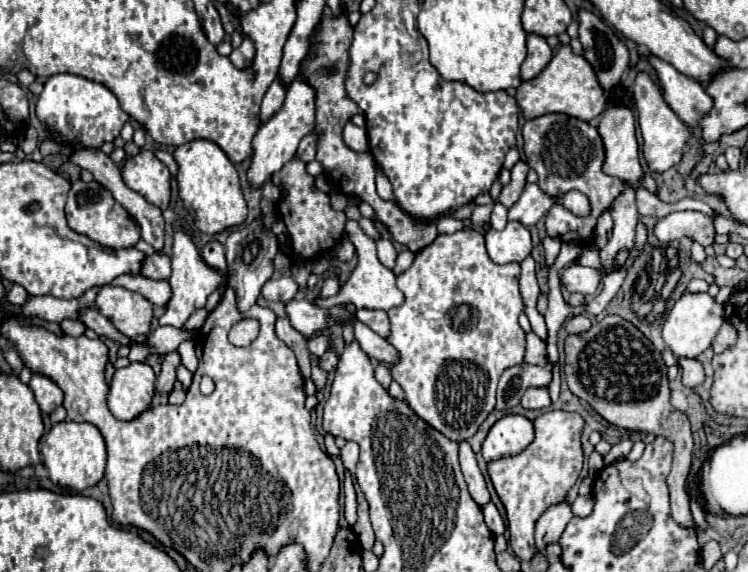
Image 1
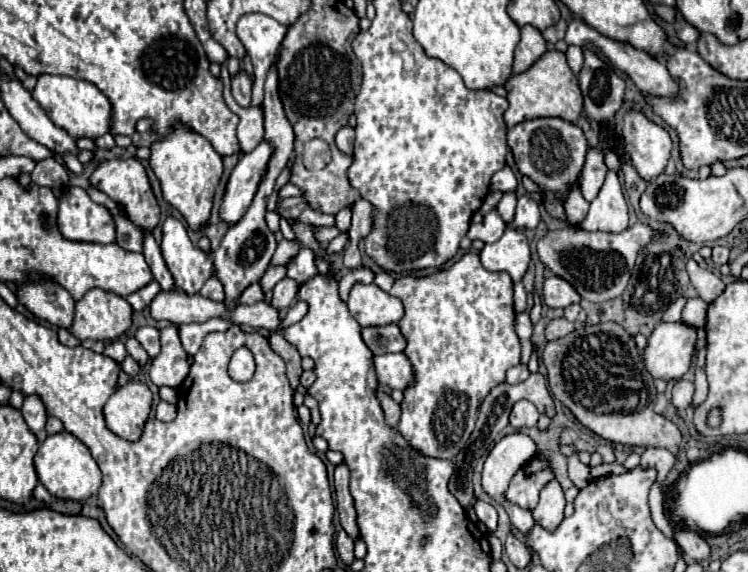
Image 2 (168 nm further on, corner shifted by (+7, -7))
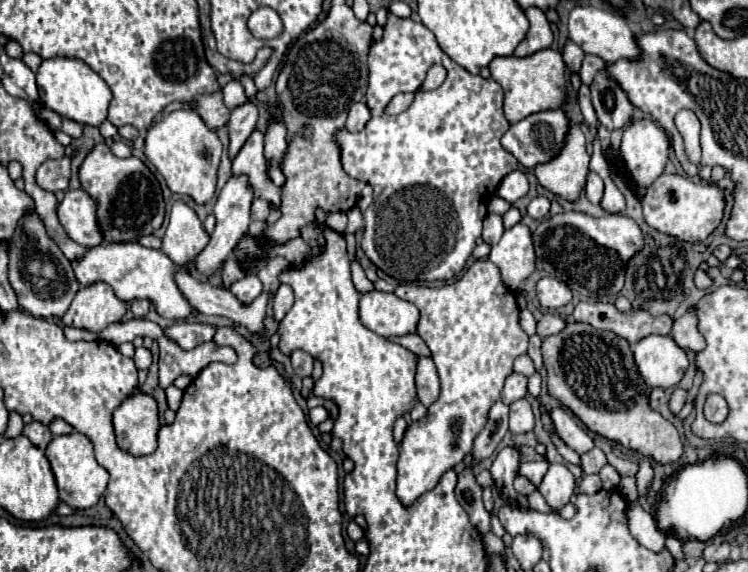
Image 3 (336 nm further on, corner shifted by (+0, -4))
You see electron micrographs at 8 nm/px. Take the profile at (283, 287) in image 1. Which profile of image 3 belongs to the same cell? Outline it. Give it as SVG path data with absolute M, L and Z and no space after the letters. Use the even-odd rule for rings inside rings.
M251 273L251 275L245 275L241 281L235 281L229 291L231 291L239 301L251 303L251 301L255 301L255 299L261 295L263 285L261 285L259 277Z

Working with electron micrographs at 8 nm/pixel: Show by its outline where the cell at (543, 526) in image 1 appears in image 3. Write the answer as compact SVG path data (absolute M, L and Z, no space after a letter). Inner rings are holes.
M551 463L549 471L545 473L545 477L539 485L539 493L543 495L547 505L553 511L561 511L569 503L573 491L575 491L575 479L573 479L571 471L565 465Z

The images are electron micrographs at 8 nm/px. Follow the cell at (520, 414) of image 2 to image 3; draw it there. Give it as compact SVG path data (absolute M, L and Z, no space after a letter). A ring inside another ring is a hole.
M527 397L517 399L511 403L511 413L509 413L509 431L511 433L527 433L533 431L535 427L535 413Z

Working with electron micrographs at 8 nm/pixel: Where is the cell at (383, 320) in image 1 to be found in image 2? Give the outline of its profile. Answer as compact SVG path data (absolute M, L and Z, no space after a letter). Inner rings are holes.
M396 324L362 328L362 338L374 354L404 352L404 348L406 348L406 340L404 340L404 336Z

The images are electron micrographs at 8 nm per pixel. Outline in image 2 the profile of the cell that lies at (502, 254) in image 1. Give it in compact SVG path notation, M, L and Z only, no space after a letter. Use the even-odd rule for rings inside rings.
M506 228L504 236L498 242L486 244L482 248L480 260L486 270L504 270L510 274L512 282L522 280L530 264L530 248L524 232Z

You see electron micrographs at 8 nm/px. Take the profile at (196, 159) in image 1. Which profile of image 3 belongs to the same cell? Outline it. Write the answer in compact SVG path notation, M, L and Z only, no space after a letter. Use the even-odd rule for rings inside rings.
M179 109L163 115L147 129L145 155L165 177L167 187L177 195L189 195L197 205L211 201L217 185L217 169L221 159L221 141L215 131L207 129L195 109Z

